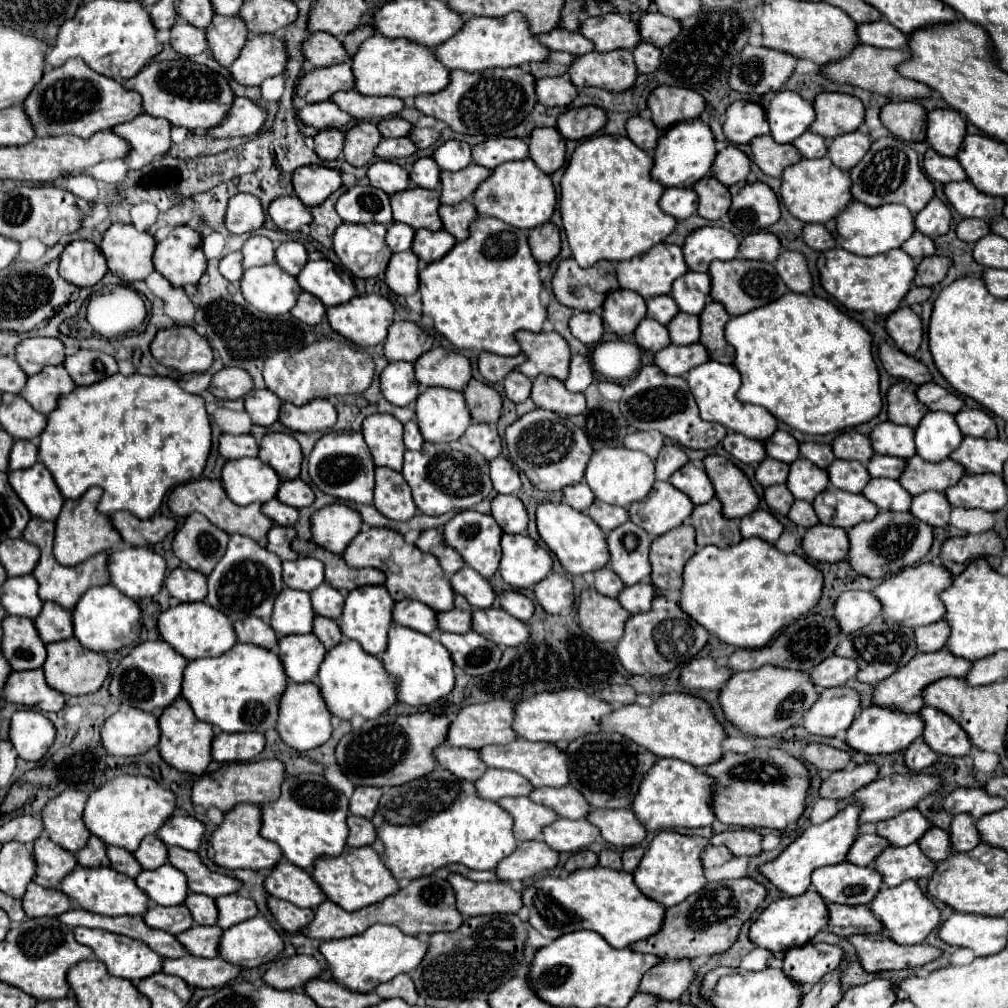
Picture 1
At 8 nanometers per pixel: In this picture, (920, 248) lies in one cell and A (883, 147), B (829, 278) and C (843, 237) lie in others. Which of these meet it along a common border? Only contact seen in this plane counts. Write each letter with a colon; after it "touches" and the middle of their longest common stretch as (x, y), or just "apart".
A: apart
B: touches (908, 254)
C: touches (907, 239)

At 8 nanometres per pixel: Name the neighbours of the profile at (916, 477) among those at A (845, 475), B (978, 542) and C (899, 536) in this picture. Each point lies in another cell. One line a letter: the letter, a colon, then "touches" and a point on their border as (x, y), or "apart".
A: apart
B: apart
C: apart

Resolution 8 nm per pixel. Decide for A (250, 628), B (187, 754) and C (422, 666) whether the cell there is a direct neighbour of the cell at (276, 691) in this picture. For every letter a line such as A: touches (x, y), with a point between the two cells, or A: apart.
A: touches (258, 646)
B: touches (196, 716)
C: apart

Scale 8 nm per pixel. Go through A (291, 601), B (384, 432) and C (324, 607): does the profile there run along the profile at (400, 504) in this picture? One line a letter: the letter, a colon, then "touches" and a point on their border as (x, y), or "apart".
A: apart
B: touches (389, 467)
C: apart

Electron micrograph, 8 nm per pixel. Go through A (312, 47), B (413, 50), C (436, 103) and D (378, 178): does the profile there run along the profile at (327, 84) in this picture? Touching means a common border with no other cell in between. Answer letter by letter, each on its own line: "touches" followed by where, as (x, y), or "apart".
A: touches (330, 65)
B: touches (352, 73)
C: apart
D: apart

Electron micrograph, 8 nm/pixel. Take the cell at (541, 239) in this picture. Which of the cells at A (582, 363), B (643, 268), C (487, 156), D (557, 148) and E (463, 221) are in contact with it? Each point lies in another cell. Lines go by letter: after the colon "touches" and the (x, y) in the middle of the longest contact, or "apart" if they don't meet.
A: apart
B: apart
C: apart
D: apart
E: apart

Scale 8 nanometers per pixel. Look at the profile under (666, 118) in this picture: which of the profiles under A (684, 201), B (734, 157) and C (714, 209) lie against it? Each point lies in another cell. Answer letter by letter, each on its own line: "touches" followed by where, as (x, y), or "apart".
A: apart
B: apart
C: apart

